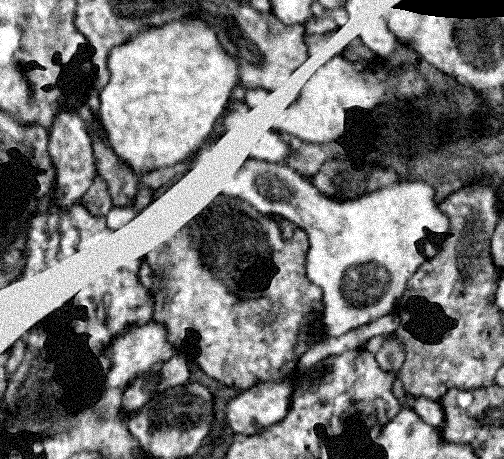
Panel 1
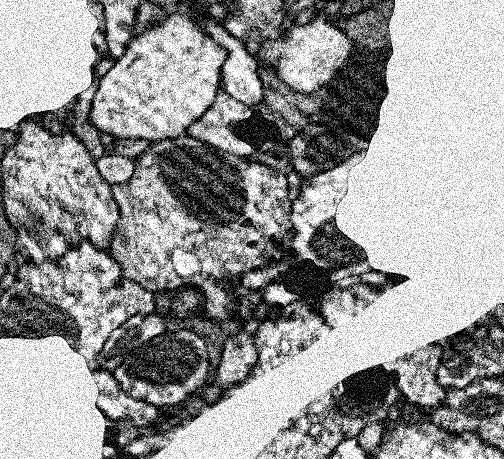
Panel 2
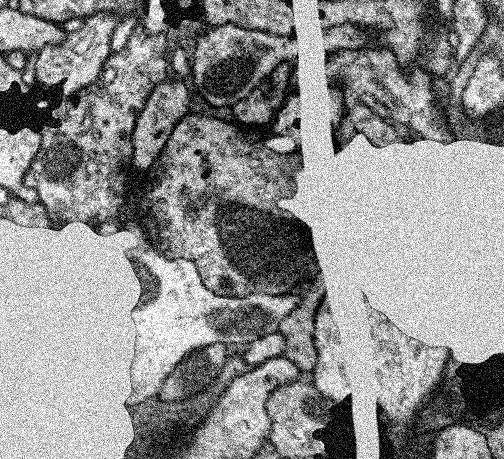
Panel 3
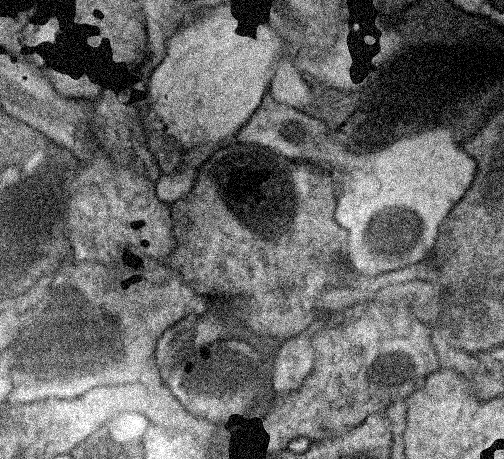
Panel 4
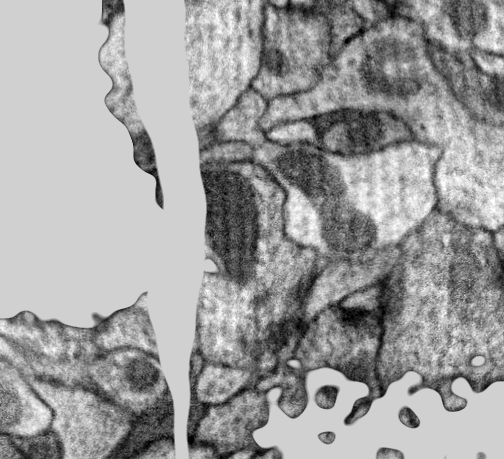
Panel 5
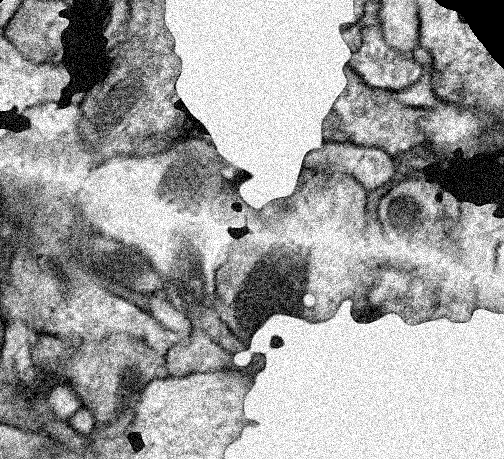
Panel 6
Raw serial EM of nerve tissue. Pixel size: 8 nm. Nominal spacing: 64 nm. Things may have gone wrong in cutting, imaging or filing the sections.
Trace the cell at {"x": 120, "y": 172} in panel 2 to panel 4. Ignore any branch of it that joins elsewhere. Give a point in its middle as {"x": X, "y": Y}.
{"x": 170, "y": 188}

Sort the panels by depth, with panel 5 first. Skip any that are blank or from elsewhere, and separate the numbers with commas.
5, 6, 3, 1, 4, 2

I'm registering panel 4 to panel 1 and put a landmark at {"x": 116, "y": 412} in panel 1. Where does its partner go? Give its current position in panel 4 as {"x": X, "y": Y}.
{"x": 145, "y": 356}

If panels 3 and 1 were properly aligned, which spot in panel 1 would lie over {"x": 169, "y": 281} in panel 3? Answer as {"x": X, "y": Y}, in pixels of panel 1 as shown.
{"x": 332, "y": 265}

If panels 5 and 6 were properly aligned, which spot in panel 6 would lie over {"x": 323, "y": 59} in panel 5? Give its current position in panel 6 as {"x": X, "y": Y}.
{"x": 89, "y": 339}

